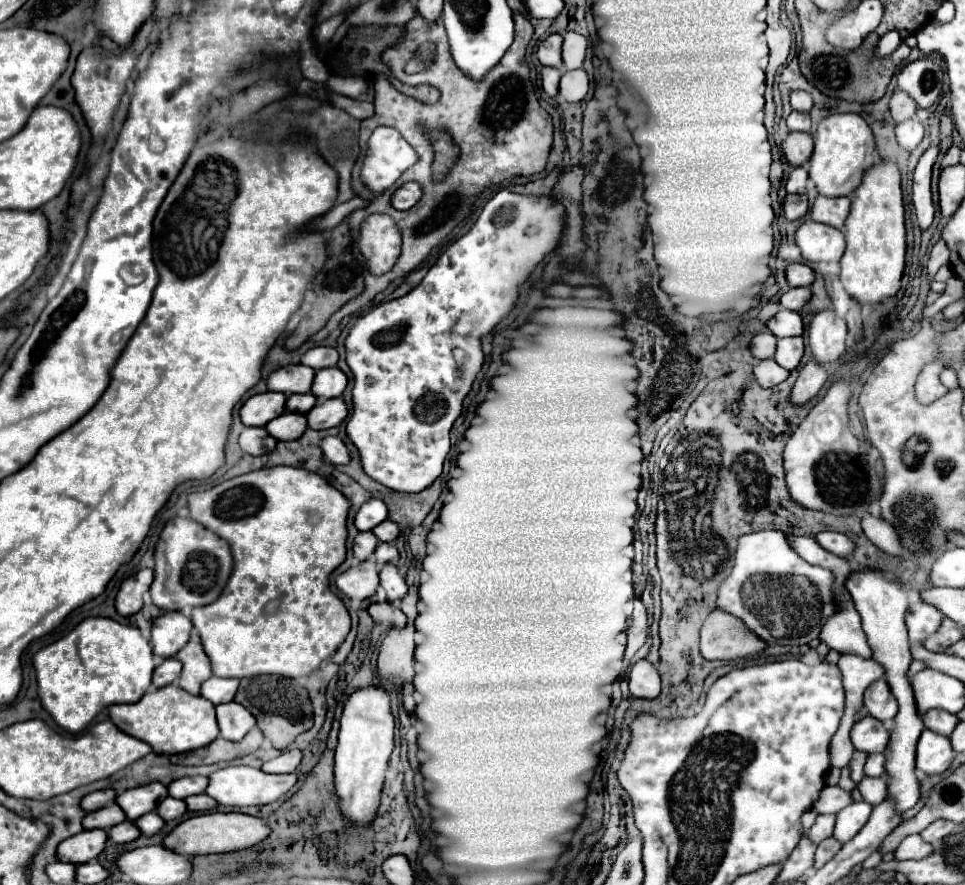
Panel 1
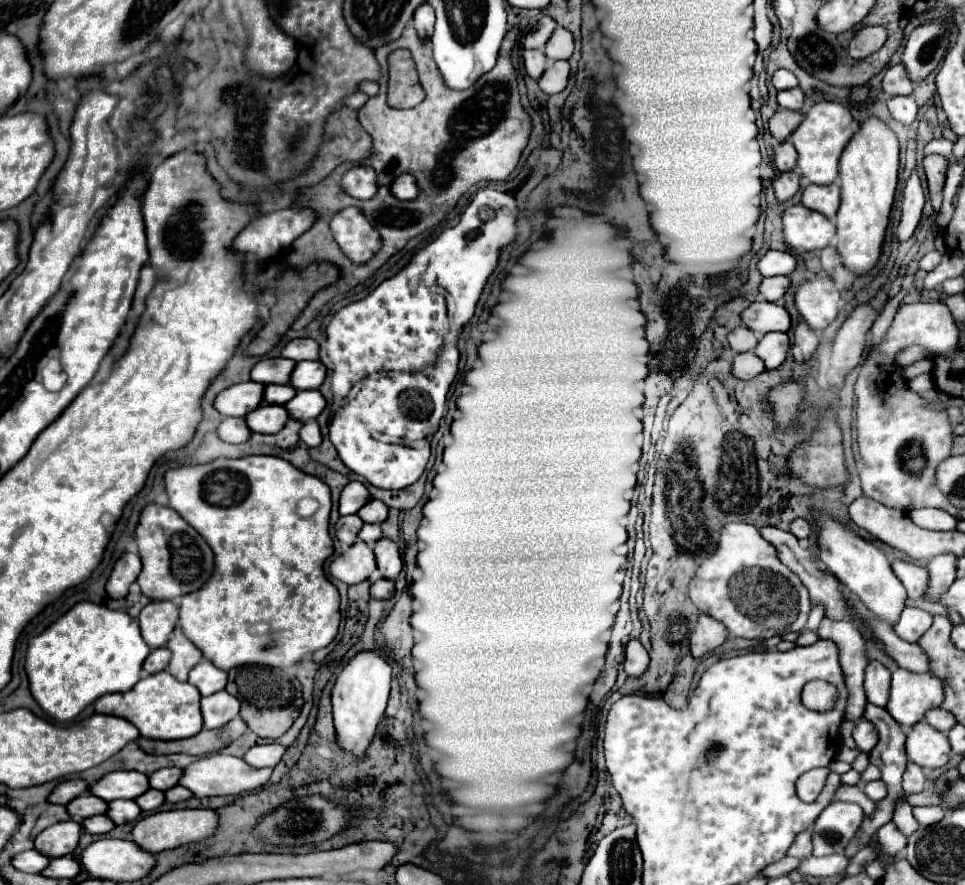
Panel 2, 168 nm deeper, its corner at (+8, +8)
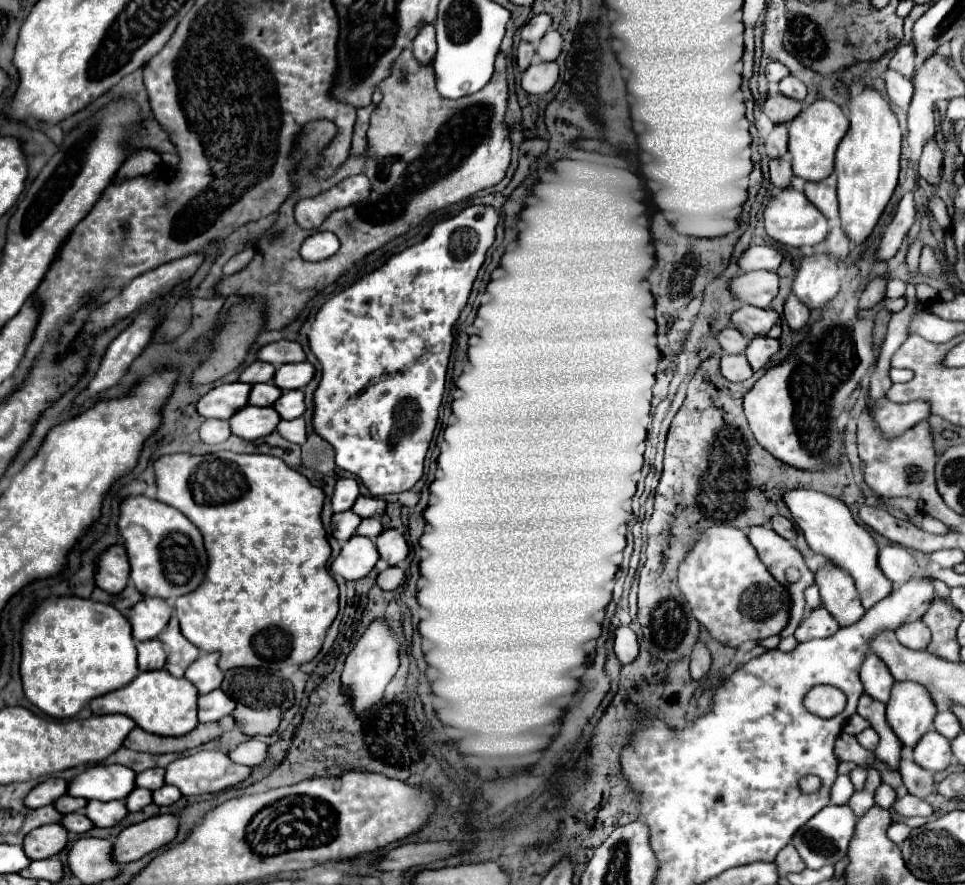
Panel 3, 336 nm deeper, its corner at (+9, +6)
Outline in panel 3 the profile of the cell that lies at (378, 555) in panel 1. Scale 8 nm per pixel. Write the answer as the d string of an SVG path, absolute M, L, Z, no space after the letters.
M377 517L363 519L361 525L357 527L357 535L365 535L365 537L369 537L369 539L375 539L381 531L383 531L383 527L381 527L381 523L379 523Z

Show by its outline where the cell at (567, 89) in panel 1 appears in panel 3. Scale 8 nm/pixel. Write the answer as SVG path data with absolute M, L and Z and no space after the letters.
M537 63L529 65L529 69L521 73L521 87L531 95L543 95L553 89L557 79L559 79L557 63Z

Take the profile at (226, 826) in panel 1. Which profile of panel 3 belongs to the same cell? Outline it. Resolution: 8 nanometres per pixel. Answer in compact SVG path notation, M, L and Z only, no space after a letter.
M159 815L143 823L131 825L117 835L111 857L119 865L137 861L143 855L171 843L177 835L177 827L179 821L175 815Z

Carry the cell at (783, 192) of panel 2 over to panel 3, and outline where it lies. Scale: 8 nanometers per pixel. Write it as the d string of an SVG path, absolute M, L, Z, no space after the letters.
M787 157L779 159L769 159L769 173L771 173L771 183L779 189L789 187L793 171L791 171L791 161Z

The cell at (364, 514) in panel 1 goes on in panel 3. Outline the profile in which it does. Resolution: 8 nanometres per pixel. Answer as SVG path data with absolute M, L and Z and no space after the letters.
M339 479L335 483L335 491L331 497L331 507L333 513L341 513L351 509L351 505L355 503L355 499L359 497L359 485L355 479Z

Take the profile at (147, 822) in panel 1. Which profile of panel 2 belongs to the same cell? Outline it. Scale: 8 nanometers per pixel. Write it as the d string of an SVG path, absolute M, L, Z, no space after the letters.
M116 799L116 801L110 801L110 803L108 803L108 813L106 813L106 815L108 815L116 825L122 825L122 823L130 823L130 821L138 819L140 813L142 813L142 809L138 807L138 803Z

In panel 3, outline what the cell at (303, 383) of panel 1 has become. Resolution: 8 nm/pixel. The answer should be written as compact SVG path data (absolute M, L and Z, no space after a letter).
M255 361L255 363L247 365L241 371L239 381L249 383L249 385L255 385L255 383L273 383L273 373L275 373L273 365L263 363L263 361Z

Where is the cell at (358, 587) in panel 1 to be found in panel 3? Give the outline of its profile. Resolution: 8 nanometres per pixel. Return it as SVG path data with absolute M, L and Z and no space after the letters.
M353 535L343 547L337 559L331 563L331 571L339 573L347 581L357 581L371 573L375 563L379 561L379 553L375 543L367 537Z

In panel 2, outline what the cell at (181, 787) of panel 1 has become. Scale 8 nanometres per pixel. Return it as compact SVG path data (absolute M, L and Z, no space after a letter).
M176 767L158 769L150 775L150 787L158 791L168 791L170 787L178 785L178 779L182 779L182 769L176 769Z

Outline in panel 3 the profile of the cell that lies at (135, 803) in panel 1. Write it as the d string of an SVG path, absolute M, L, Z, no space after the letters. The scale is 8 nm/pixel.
M93 765L69 781L69 795L125 799L135 789L135 773L121 765Z

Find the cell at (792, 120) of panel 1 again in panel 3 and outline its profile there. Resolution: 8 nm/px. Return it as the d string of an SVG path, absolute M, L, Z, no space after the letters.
M787 75L787 77L783 77L783 79L779 81L779 91L781 91L783 95L787 95L787 97L797 99L797 101L803 101L805 95L807 95L805 83L799 81L799 79L793 77L793 75Z

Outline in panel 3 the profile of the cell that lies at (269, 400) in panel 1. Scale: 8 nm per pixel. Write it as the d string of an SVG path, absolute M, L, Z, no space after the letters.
M241 381L213 387L197 401L197 413L204 418L228 420L235 411L247 405L249 391L251 391L251 385Z

